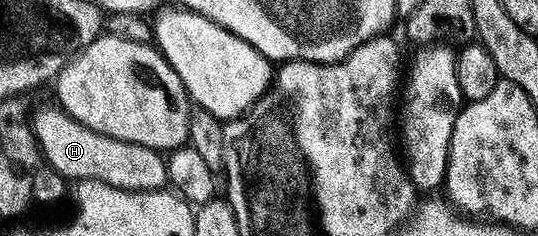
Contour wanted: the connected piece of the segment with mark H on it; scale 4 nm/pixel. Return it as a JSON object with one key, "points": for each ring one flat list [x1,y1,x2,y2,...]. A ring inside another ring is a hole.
{"points":[[53,108,42,109,35,117,33,114,32,128,43,161,55,173,74,183,99,181,129,193,157,193,167,188,166,157,159,150,97,133,61,108]]}

